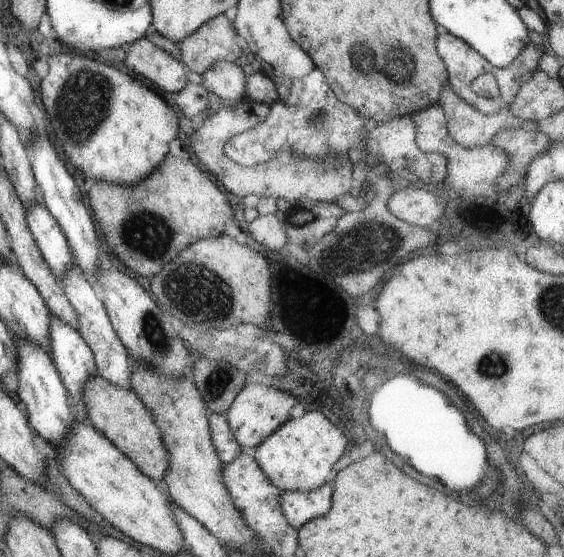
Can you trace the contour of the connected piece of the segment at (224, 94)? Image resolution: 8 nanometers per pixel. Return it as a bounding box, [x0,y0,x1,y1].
[200,62,245,103]

